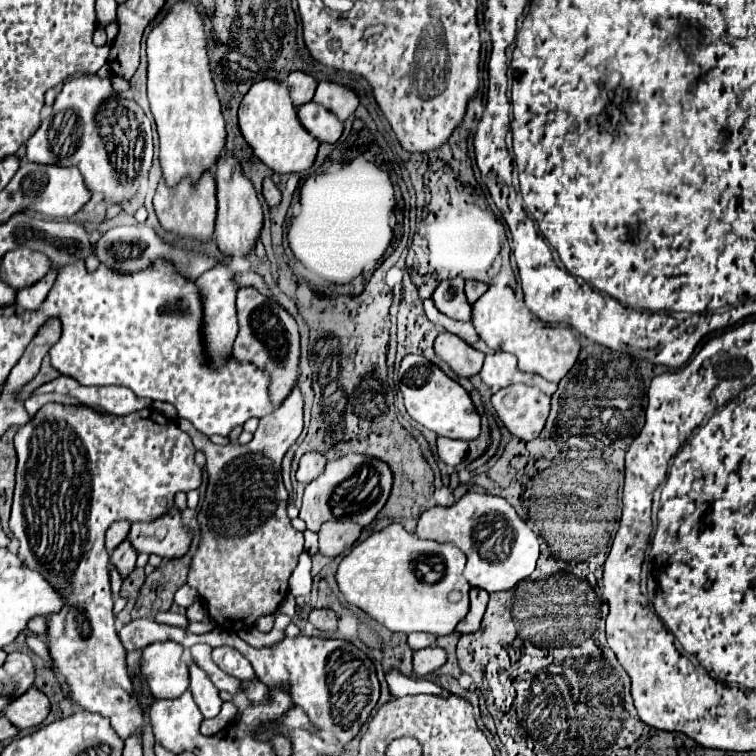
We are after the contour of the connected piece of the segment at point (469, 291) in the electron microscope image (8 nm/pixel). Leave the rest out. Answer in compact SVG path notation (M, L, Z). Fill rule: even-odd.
M467 281L465 283L465 295L467 295L469 303L475 303L485 291L487 291L487 285L481 281Z

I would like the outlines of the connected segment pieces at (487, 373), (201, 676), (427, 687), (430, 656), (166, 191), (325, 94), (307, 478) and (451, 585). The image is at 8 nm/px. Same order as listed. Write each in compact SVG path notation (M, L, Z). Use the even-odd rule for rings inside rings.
M491 353L491 355L487 355L479 375L481 375L483 383L491 387L491 391L497 391L501 387L509 387L513 383L539 387L545 395L553 395L555 389L557 389L555 383L549 383L539 375L521 373L517 369L517 359L511 353Z
M191 665L189 671L191 671L191 687L189 689L193 693L195 703L199 705L205 719L215 717L221 711L221 703L223 703L219 699L217 687L209 681L209 677L197 665Z
M391 671L385 675L389 689L395 697L403 697L403 695L419 695L419 693L427 693L427 695L449 695L449 691L441 689L439 685L425 681L425 679L411 679L401 675L399 671Z
M425 647L413 653L413 673L417 677L425 677L427 673L437 671L447 661L447 655L443 649L437 647Z
M205 173L205 177L199 179L197 187L191 187L189 181L183 181L177 185L177 189L165 187L163 179L159 181L155 199L155 213L159 223L163 225L165 231L177 235L177 237L191 237L197 241L209 241L213 235L213 225L215 225L215 211L217 211L217 199L215 199L215 179L211 173Z
M329 81L319 83L313 101L325 105L325 109L329 109L339 121L345 121L359 107L359 99L353 91Z
M307 453L301 457L299 469L297 469L297 481L299 483L311 483L317 479L325 469L325 457L321 453Z
M387 525L385 529L369 535L365 541L357 543L339 563L335 581L345 601L365 611L373 621L387 627L391 633L433 633L437 637L449 635L455 631L457 623L469 613L469 581L463 577L465 555L453 543L423 541L417 535L411 535L403 525Z

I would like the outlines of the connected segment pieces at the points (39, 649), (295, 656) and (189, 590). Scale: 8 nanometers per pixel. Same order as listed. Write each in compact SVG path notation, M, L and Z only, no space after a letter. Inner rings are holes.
M28 636L26 638L26 643L34 653L36 653L40 657L44 657L49 667L53 667L53 663L49 655L49 650L47 649L47 645L41 636Z
M135 619L123 625L119 631L119 639L127 651L143 649L153 641L167 641L167 639L181 643L181 645L195 645L195 643L207 643L211 647L229 645L249 659L259 681L263 681L271 689L289 691L291 701L309 715L311 725L315 729L337 731L337 727L347 725L349 733L357 735L357 725L363 725L369 719L373 707L379 701L379 681L377 681L373 661L353 643L341 641L341 639L299 635L295 639L285 637L281 643L273 647L255 649L249 643L245 643L239 635L223 627L215 627L213 631L203 633L203 635L191 635L181 627L161 625L151 619ZM351 725L355 727L351 729Z
M187 583L181 589L177 589L177 593L175 593L175 603L181 607L191 607L195 603L195 599L197 599L197 591L193 587L189 587Z

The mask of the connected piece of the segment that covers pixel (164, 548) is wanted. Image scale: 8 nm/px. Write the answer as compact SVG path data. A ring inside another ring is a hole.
M171 509L165 517L151 523L135 523L127 535L137 553L157 553L161 557L181 557L191 543L189 529L181 523L181 513Z

